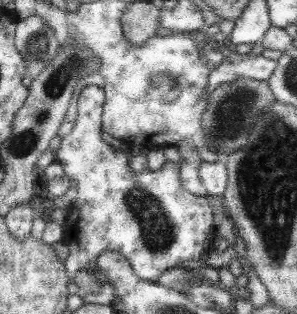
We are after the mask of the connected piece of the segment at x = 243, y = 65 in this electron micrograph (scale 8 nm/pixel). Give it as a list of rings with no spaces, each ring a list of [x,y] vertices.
[[[224,51],[221,63],[210,67],[204,90],[209,93],[219,83],[233,81],[237,78],[265,82],[273,73],[275,66],[275,60],[265,58],[261,54],[253,57],[249,54],[239,55],[235,51]]]

